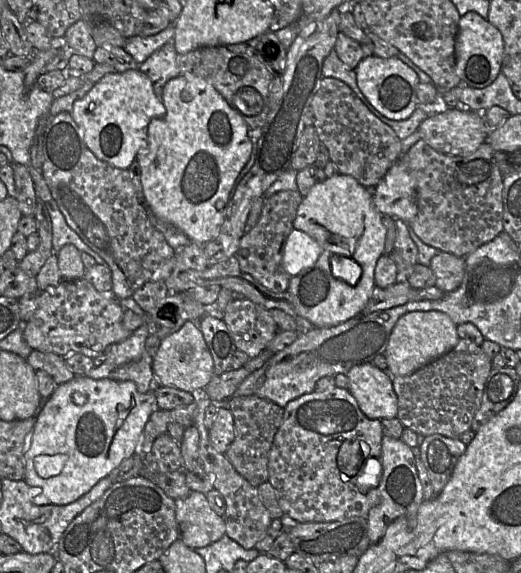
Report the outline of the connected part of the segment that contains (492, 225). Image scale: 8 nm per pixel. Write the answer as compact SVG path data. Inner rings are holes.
M419 139L406 154L403 154L401 159L408 165L408 168L415 180L415 187L417 192L417 214L415 218L410 221L414 232L419 239L425 244L432 246L442 252L454 254L458 257L465 258L468 254L475 251L477 248L485 243L493 240L497 235L503 231L503 179L504 175L500 172L494 160L493 149L488 142L484 142L479 148L464 156L450 156L439 153L430 147L424 140Z

